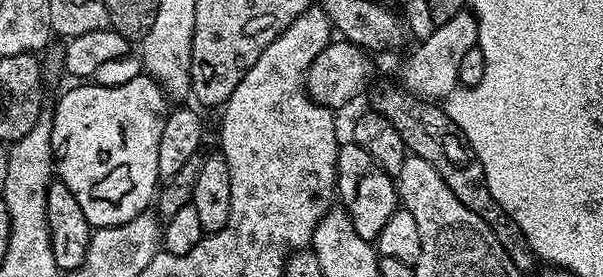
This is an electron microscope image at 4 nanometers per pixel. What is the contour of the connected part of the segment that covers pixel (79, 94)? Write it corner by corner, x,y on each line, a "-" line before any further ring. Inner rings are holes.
141,75
131,79
128,83
122,83
121,86
102,86
95,83
76,83
73,89
68,89
60,97
56,109
51,110
52,115
52,147
54,150
55,160
58,162
58,177
63,181
66,187
78,199
78,207
84,209
84,214
89,225
96,229
108,228
111,225
124,224
130,219
134,219
140,212
147,210
153,204
154,198
158,193
158,186
162,178
158,175
158,142
162,140
162,127
166,116
166,98
164,90
153,77

